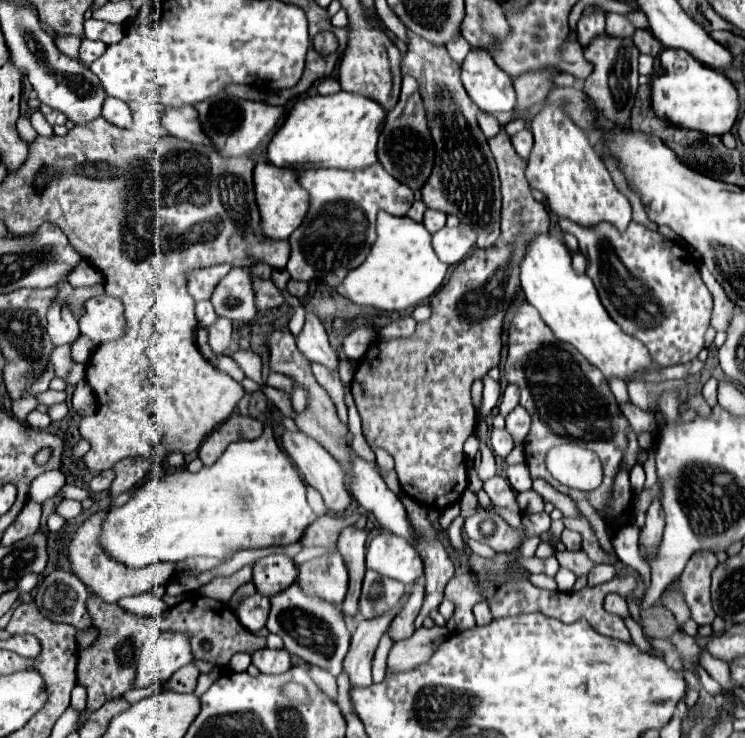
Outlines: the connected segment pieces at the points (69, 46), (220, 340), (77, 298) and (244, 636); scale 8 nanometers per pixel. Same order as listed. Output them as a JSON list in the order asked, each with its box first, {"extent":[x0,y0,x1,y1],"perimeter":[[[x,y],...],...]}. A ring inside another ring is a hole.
[{"extent":[56,36,80,60],"perimeter":[[[56,36],[56,44],[60,46],[60,52],[68,54],[70,58],[78,60],[78,48],[80,48],[80,40],[76,36]]]},{"extent":[206,318,232,354],"perimeter":[[[218,318],[212,326],[206,328],[208,332],[208,344],[216,354],[222,354],[230,346],[230,334],[232,334],[232,322],[226,318]]]},{"extent":[56,282,104,318],"perimeter":[[[60,282],[58,284],[58,296],[56,300],[64,300],[68,302],[68,306],[72,308],[74,316],[78,318],[82,314],[82,304],[86,302],[86,298],[94,298],[94,296],[100,296],[100,290],[104,290],[102,284],[96,284],[96,286],[86,286],[86,288],[74,288],[66,282]]]},{"extent":[146,598,266,666],"perimeter":[[[186,598],[182,604],[174,606],[172,612],[166,612],[166,616],[160,618],[150,618],[150,632],[146,632],[146,638],[156,636],[158,632],[182,632],[190,638],[190,646],[192,646],[192,654],[196,660],[224,660],[224,666],[230,662],[230,658],[236,652],[248,652],[254,654],[256,650],[266,648],[266,638],[264,636],[256,636],[250,630],[246,630],[236,614],[230,610],[228,604],[222,604],[218,600],[212,598]],[[204,642],[208,642],[208,646],[204,646]]]}]

